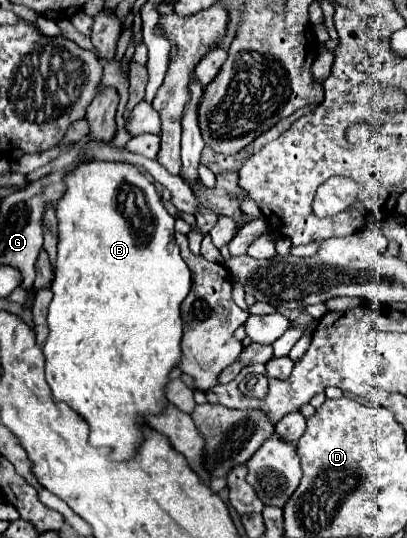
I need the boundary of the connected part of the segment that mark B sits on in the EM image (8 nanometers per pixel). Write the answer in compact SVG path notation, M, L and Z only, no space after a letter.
M80 161L68 175L64 175L66 191L60 197L60 205L56 205L56 219L58 219L58 257L56 257L56 277L52 283L52 303L48 307L48 339L42 347L46 357L46 381L52 389L52 395L58 401L68 403L76 413L80 413L88 425L90 425L90 443L92 445L108 445L112 451L114 461L130 459L136 451L136 447L142 443L142 433L138 431L138 425L144 423L142 415L160 413L160 407L164 407L164 385L168 383L168 373L172 367L176 367L180 359L180 339L182 339L182 319L180 319L180 303L190 291L190 269L184 263L180 249L174 239L174 217L164 209L162 199L156 191L156 187L148 181L144 173L132 163L124 161Z

